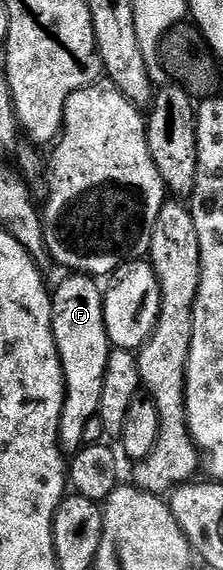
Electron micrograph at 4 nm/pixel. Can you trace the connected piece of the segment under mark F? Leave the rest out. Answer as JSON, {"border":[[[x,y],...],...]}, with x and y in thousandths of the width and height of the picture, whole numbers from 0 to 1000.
{"border":[[[309,482],[251,502],[233,516],[238,593],[256,604],[256,621],[274,625],[274,642],[291,653],[291,712],[274,730],[274,784],[291,791],[368,786],[386,772],[395,737],[439,730],[462,693],[462,665],[480,658],[493,602],[471,572],[471,523],[457,509],[435,509],[439,495],[395,482]]]}

